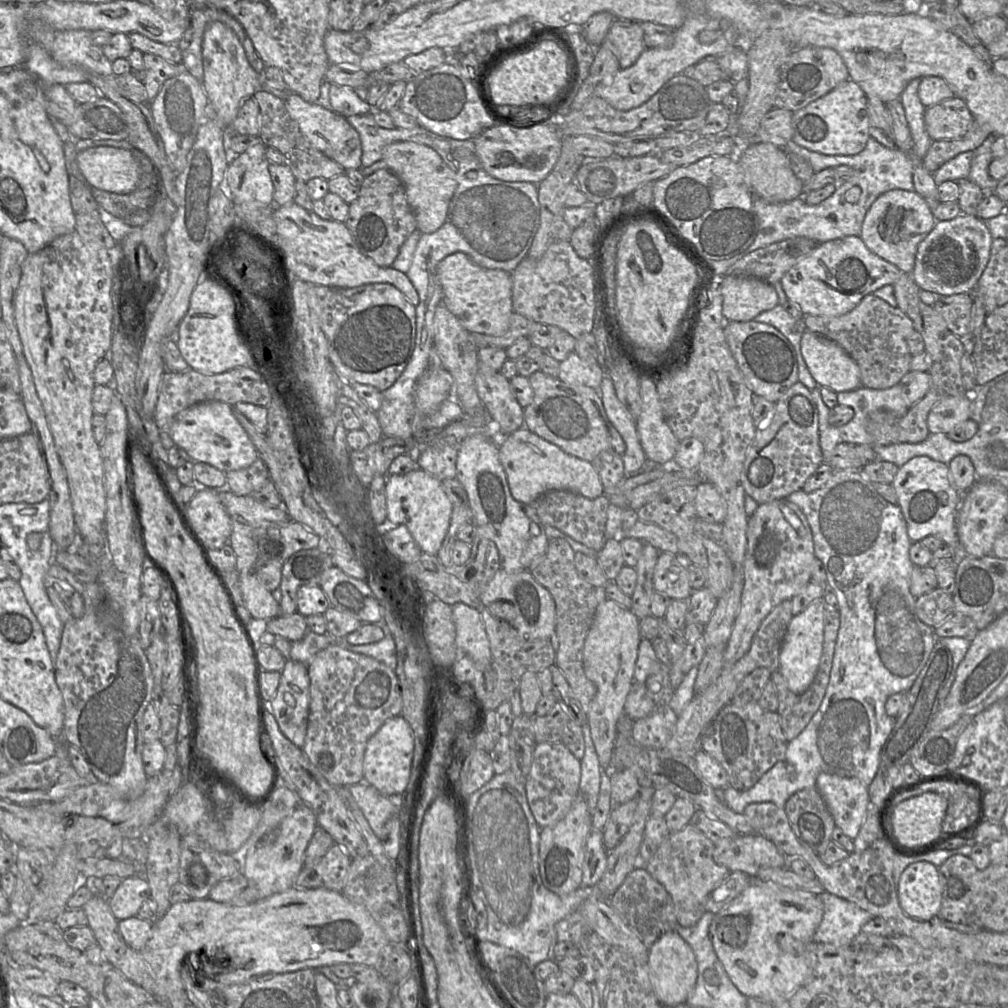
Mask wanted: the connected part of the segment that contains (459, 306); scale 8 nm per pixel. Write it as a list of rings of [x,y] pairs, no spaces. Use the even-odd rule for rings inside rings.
[[[455,252],[439,262],[437,275],[443,292],[443,304],[469,333],[501,336],[508,330],[513,312],[511,273],[483,268],[467,254]]]

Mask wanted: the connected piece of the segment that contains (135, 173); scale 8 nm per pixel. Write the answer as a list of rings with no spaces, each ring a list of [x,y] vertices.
[[[92,147],[76,158],[78,169],[91,186],[117,194],[134,191],[140,180],[140,160],[120,147]]]

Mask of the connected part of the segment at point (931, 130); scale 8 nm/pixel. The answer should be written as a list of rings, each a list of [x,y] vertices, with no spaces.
[[[956,96],[936,103],[925,111],[925,126],[932,141],[962,138],[973,120],[965,101]]]

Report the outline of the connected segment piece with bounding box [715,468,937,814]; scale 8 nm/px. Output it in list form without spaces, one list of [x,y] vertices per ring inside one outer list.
[[[837,469],[820,489],[810,493],[799,490],[786,497],[788,502],[798,506],[809,523],[813,535],[815,557],[822,562],[826,571],[825,586],[826,588],[830,588],[837,598],[837,607],[840,613],[840,628],[835,645],[830,680],[823,701],[805,729],[796,738],[789,741],[785,756],[748,790],[738,791],[729,786],[723,789],[715,789],[718,799],[736,813],[743,814],[746,806],[760,802],[772,802],[778,807],[784,808],[787,800],[794,793],[806,788],[814,788],[816,786],[817,776],[823,772],[842,777],[855,777],[859,779],[863,785],[868,787],[879,767],[880,748],[894,726],[894,718],[887,715],[885,703],[891,695],[907,692],[923,669],[933,649],[935,637],[937,637],[934,628],[927,626],[918,618],[915,608],[916,598],[910,592],[910,580],[914,564],[909,557],[909,548],[912,541],[907,533],[906,521],[899,505],[891,504],[886,501],[878,494],[873,484],[873,482],[868,480],[861,473],[860,469]]]

